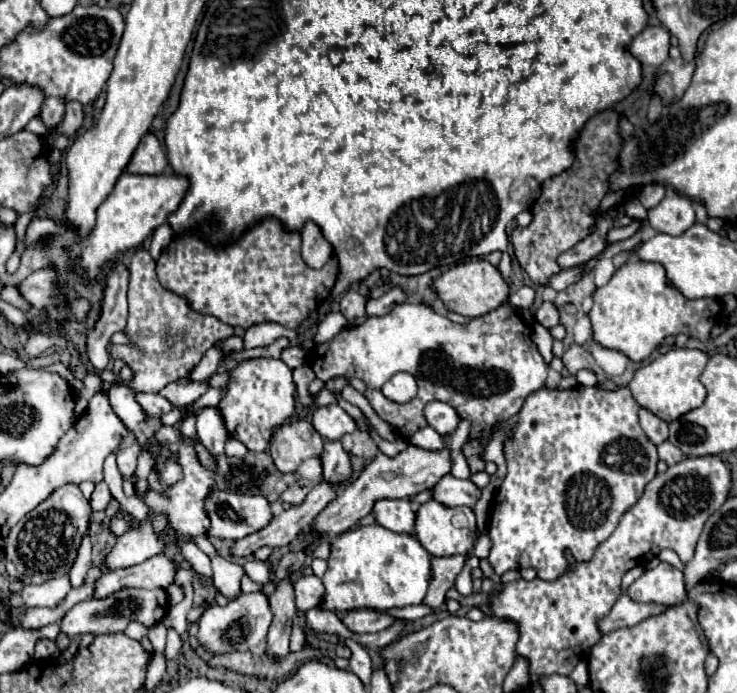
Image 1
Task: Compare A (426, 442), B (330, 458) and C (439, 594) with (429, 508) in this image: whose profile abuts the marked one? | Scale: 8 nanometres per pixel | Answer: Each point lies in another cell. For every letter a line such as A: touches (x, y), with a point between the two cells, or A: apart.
A: apart
B: apart
C: touches (447, 556)

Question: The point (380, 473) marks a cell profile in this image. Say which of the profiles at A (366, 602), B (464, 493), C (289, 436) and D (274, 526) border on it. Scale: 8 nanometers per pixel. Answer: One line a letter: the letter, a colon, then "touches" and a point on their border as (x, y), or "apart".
A: touches (343, 531)
B: touches (439, 480)
C: apart
D: touches (324, 508)

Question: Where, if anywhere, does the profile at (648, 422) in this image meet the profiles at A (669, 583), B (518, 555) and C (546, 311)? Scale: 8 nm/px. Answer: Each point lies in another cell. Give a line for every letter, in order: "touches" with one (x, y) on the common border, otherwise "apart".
A: apart
B: touches (643, 429)
C: apart

